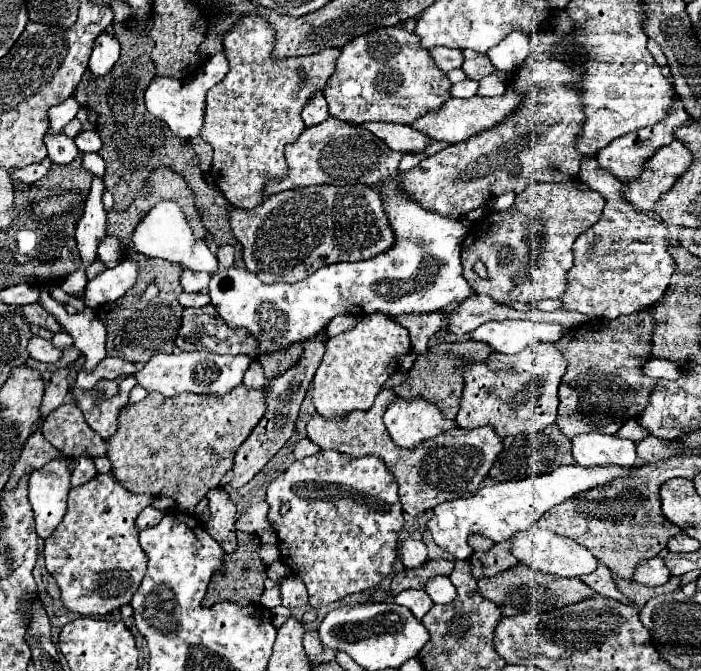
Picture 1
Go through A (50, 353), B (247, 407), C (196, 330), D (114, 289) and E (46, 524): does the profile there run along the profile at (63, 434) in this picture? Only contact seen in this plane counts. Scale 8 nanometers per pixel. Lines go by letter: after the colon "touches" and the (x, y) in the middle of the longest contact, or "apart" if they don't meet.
A: apart
B: touches (107, 447)
C: apart
D: apart
E: touches (66, 455)

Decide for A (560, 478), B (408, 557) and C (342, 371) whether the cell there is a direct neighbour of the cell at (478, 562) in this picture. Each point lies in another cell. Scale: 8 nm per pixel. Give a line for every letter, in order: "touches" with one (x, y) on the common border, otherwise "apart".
A: touches (503, 540)
B: apart
C: apart

